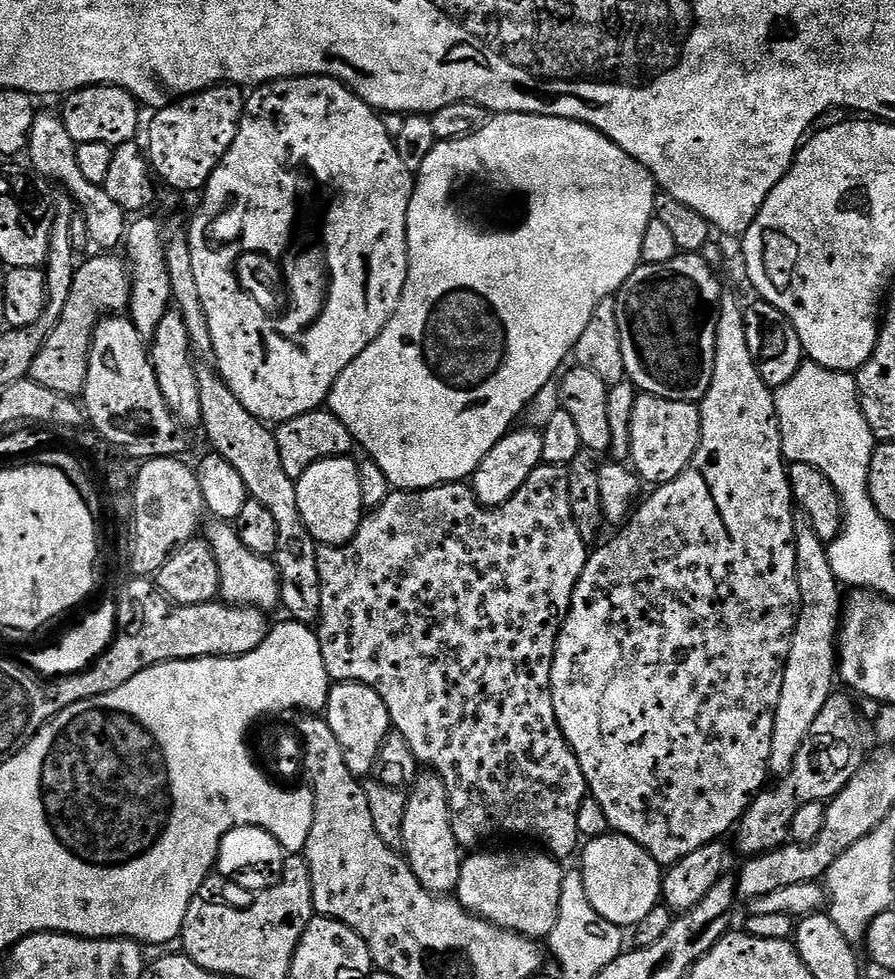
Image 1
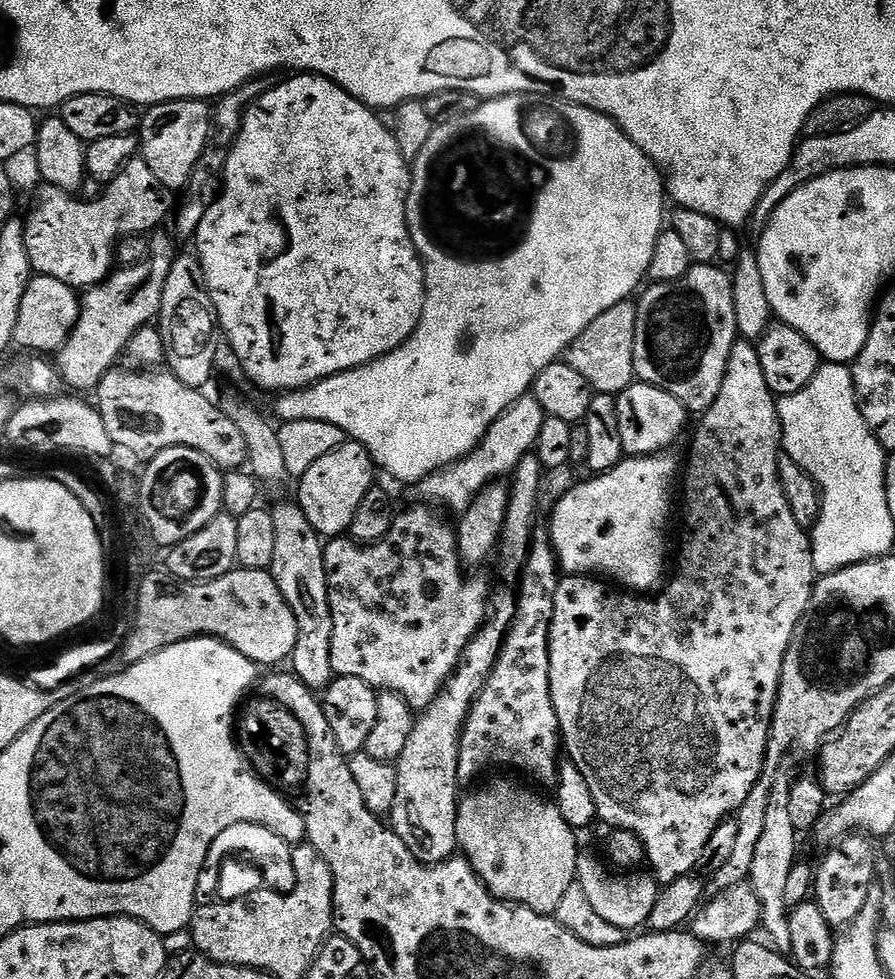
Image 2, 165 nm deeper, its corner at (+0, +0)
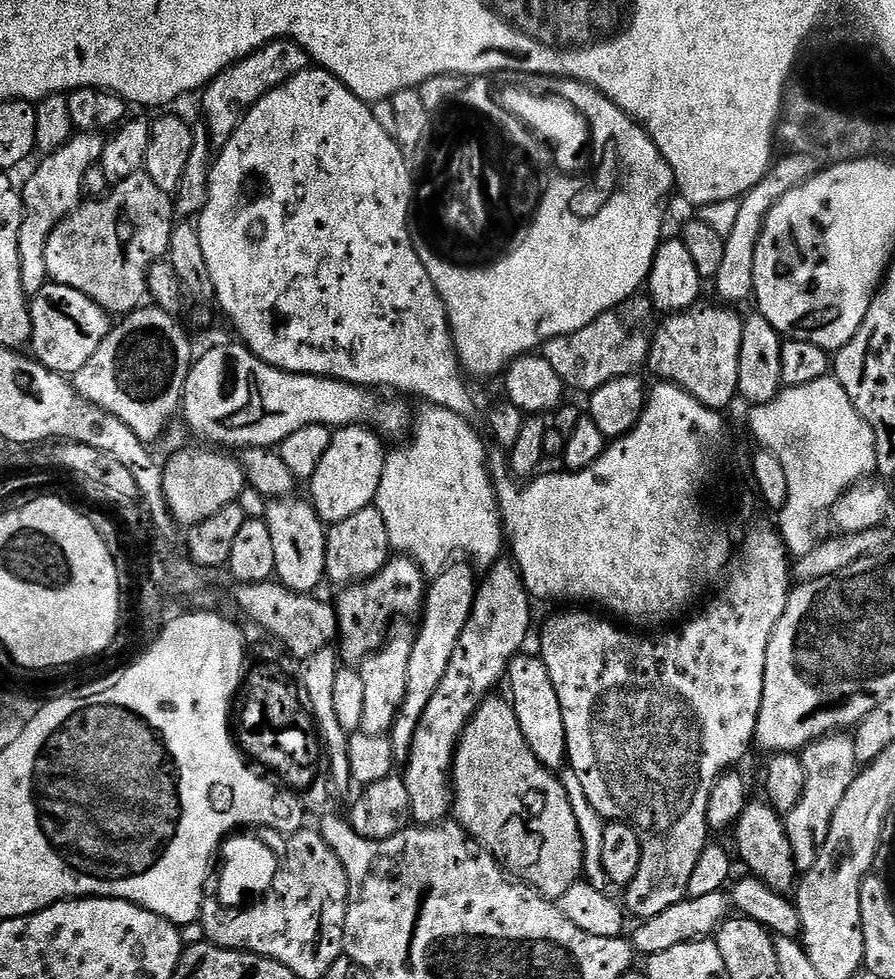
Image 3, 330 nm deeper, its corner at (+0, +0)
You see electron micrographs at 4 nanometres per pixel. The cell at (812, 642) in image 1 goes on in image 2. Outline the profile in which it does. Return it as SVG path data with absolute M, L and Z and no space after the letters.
M777 779L770 794L770 806L766 806L766 823L762 830L762 838L754 850L754 863L750 866L748 880L752 885L754 894L758 894L760 903L760 922L762 932L769 936L771 947L781 954L791 953L790 922L788 917L790 909L786 902L786 881L789 880L793 868L797 867L796 839L798 833L794 821L790 818L790 794L792 780Z

